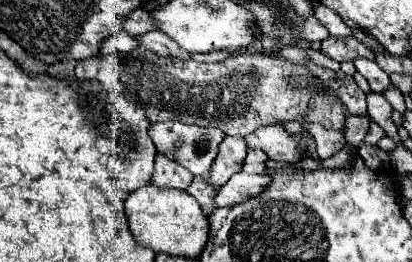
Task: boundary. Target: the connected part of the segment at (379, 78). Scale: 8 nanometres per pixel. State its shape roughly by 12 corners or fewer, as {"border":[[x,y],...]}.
{"border":[[353,58],[357,72],[367,78],[373,92],[391,86],[373,60]]}

